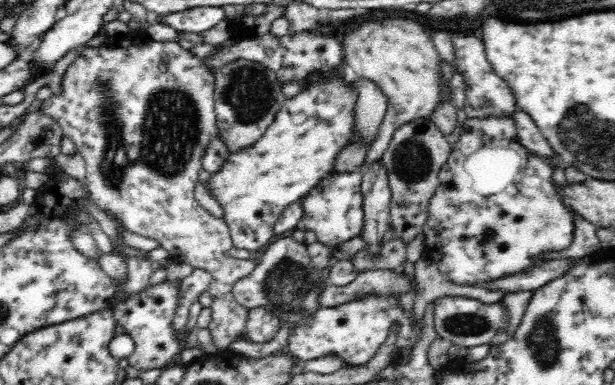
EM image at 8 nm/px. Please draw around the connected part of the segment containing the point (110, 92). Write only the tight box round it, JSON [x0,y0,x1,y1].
[40,38,255,350]

